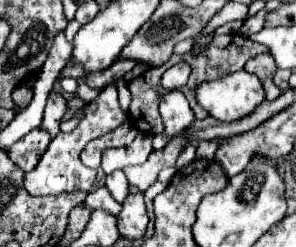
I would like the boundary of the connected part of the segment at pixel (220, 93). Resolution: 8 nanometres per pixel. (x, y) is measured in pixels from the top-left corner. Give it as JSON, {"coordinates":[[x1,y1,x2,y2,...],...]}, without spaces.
{"coordinates":[[239,70,227,74,215,82,203,82,197,86,197,102,213,118,223,122,233,122,265,100,265,90,255,74]]}

